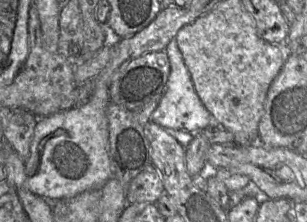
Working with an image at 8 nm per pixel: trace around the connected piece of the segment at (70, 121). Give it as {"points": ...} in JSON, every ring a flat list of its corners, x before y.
{"points":[[94,83,89,100,81,106,38,117,30,145,30,154,24,163,29,190,43,198,71,198,89,189,101,188,113,177,109,157,109,131,105,108,110,102,106,83]]}

